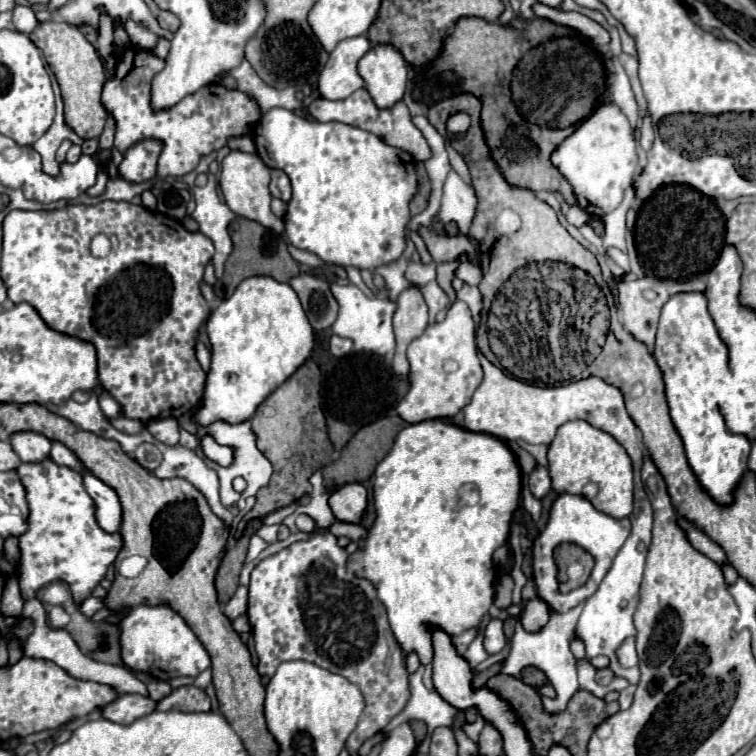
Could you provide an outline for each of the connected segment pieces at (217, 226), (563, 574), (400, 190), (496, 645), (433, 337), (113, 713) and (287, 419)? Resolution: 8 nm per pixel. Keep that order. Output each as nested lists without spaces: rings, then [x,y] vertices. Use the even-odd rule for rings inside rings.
[[[209,173],[209,181],[205,187],[193,187],[192,196],[197,191],[203,191],[201,197],[203,201],[197,201],[195,210],[191,213],[191,217],[199,223],[199,231],[203,235],[207,235],[213,245],[215,245],[215,255],[213,255],[213,265],[215,265],[215,277],[223,275],[223,265],[231,253],[231,235],[229,235],[229,225],[235,219],[235,213],[231,213],[231,209],[222,202],[222,198],[218,192],[218,183],[215,175]]]
[[[563,543],[555,549],[555,561],[559,567],[559,591],[567,593],[585,583],[593,569],[593,557],[571,543]]]
[[[279,107],[269,109],[267,113],[261,115],[259,123],[253,129],[253,141],[255,141],[255,147],[257,147],[257,155],[263,159],[263,163],[267,167],[275,167],[275,169],[285,171],[287,177],[291,179],[293,197],[291,197],[291,201],[287,205],[285,227],[287,227],[287,239],[291,241],[293,247],[303,249],[303,251],[309,251],[309,253],[315,253],[317,257],[321,257],[327,263],[335,263],[335,265],[341,265],[341,267],[353,265],[357,269],[375,269],[377,265],[385,265],[385,263],[395,261],[403,253],[403,249],[405,249],[405,227],[407,227],[407,223],[411,219],[409,201],[411,201],[411,197],[417,191],[417,177],[415,177],[413,157],[407,151],[397,149],[397,147],[391,147],[391,145],[385,145],[377,135],[373,135],[369,131],[363,131],[359,127],[351,127],[351,125],[345,125],[345,123],[339,123],[339,121],[321,123],[321,121],[313,121],[313,119],[295,115],[293,111],[279,109]]]
[[[491,619],[489,625],[485,627],[485,641],[483,641],[485,651],[489,655],[495,655],[505,647],[505,643],[507,643],[507,639],[505,639],[505,633],[503,633],[503,621]]]
[[[455,301],[447,311],[447,319],[429,325],[421,337],[413,339],[407,347],[409,359],[409,391],[397,405],[397,413],[407,423],[419,423],[425,419],[451,419],[479,387],[483,369],[479,365],[475,347],[475,323],[467,303]]]
[[[119,695],[113,703],[103,707],[103,717],[115,723],[133,723],[139,717],[153,713],[157,703],[143,695]]]
[[[309,363],[303,365],[257,407],[251,421],[251,429],[257,437],[257,449],[275,465],[275,473],[271,475],[269,485],[259,489],[257,503],[241,519],[235,537],[241,535],[247,521],[261,519],[271,511],[277,511],[297,501],[305,493],[311,493],[311,485],[309,485],[311,473],[325,467],[331,461],[329,455],[333,455],[333,445],[327,437],[327,425],[319,405],[321,385],[315,385],[317,375],[319,369],[315,365]]]

